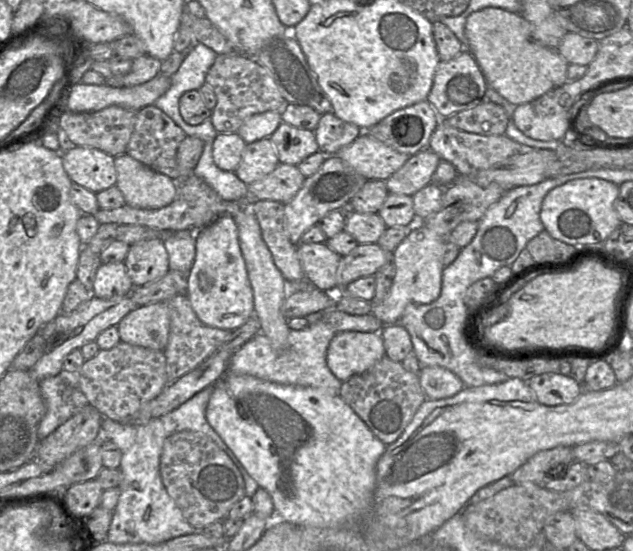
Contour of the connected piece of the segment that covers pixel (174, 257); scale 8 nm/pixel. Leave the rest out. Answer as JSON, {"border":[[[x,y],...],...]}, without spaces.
{"border":[[[194,230],[175,231],[165,235],[164,245],[169,258],[169,270],[187,274],[196,255]]]}

